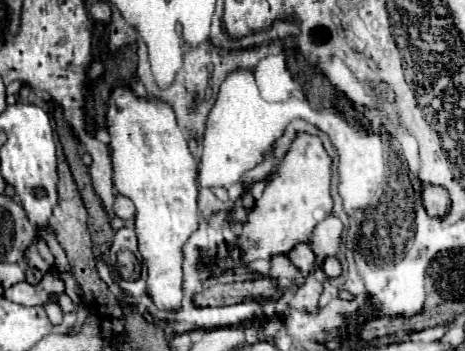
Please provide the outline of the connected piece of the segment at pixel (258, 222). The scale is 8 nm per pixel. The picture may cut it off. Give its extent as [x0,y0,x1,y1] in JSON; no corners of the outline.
[198,133,334,277]

